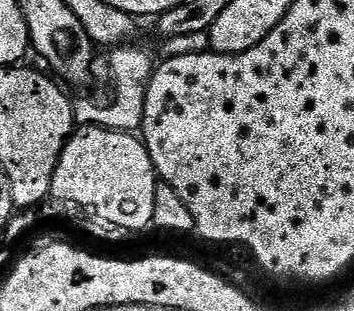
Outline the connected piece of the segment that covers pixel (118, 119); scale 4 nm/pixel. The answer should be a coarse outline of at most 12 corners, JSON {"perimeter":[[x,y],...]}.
{"perimeter":[[112,47],[113,102],[73,102],[78,127],[141,129],[153,54]]}

